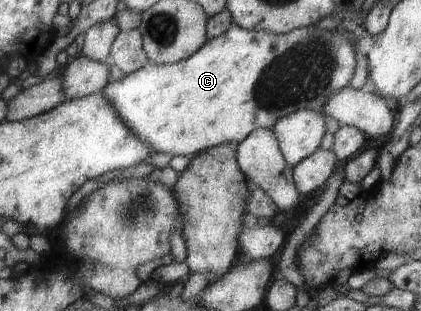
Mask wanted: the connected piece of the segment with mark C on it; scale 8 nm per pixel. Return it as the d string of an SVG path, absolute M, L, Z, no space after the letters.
M233 23L223 34L208 40L194 55L187 57L185 60L180 60L173 64L157 64L156 62L152 62L151 65L146 64L135 72L124 74L117 81L108 82L102 88L101 94L110 102L110 105L113 105L114 111L118 114L119 119L126 124L126 127L137 138L147 143L154 152L168 153L171 157L177 155L188 157L188 155L194 155L198 151L204 151L204 149L216 147L220 144L227 144L228 142L239 144L255 129L273 128L281 117L299 109L308 108L322 112L326 98L331 96L333 91L339 90L350 83L356 67L356 47L352 46L352 43L342 36L343 34L344 31L340 28L327 31L317 25L308 26L307 28L296 28L285 34L275 34L264 30L247 30Z

